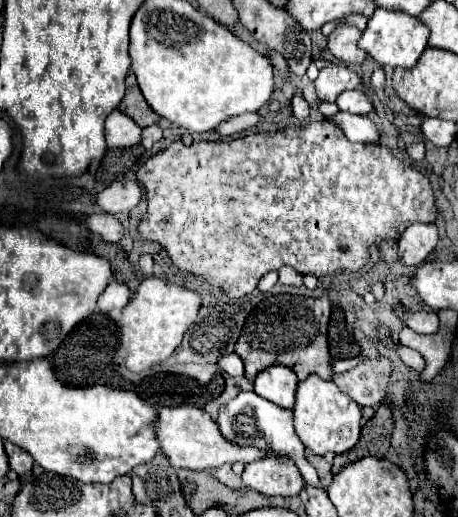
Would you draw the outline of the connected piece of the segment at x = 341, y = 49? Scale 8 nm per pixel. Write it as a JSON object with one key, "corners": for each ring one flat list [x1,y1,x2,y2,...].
{"corners":[[337,26,329,38,327,38,327,48,329,52,343,60,343,62,351,62,351,64,361,64,367,54,357,46,359,40,359,30,355,30,353,26]]}

